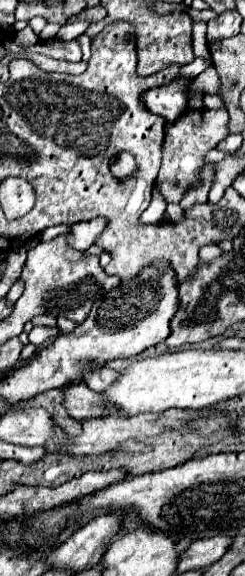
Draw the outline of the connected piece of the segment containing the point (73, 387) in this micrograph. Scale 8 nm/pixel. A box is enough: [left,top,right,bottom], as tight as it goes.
[63,380,113,420]

